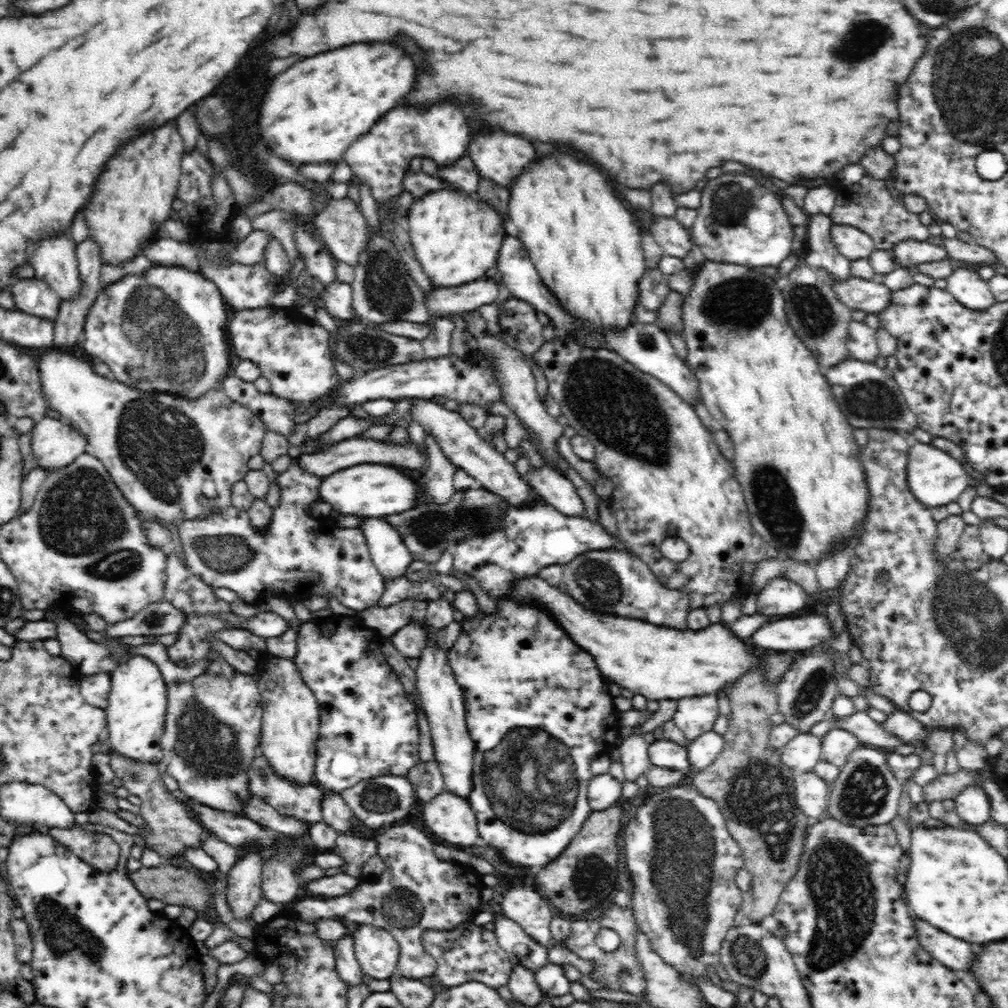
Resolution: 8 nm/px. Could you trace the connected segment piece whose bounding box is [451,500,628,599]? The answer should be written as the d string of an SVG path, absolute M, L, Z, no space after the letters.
M536 500L534 504L526 506L512 506L508 504L504 518L498 522L498 528L490 535L477 535L460 542L457 542L451 549L453 554L453 567L460 572L473 572L476 580L485 592L492 598L498 599L509 587L509 581L513 577L536 576L540 569L551 564L565 565L574 560L580 553L586 551L607 551L615 548L617 551L628 551L619 536L612 536L604 526L588 517L566 516L556 510L544 500Z

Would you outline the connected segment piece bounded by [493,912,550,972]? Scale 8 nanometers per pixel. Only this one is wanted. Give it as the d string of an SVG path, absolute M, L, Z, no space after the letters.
M502 912L493 914L497 943L505 950L513 966L522 965L532 972L550 963L547 947L538 944L516 921L503 917Z

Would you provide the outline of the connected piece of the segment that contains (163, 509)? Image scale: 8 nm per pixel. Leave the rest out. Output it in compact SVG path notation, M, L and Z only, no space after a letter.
M50 350L38 356L37 374L46 403L60 412L64 422L70 422L88 436L88 446L102 461L116 487L135 505L136 512L146 512L152 520L172 524L181 518L192 520L228 507L232 485L250 470L247 460L259 453L266 433L262 419L246 405L231 400L223 389L210 390L196 400L166 392L144 392L118 379L98 376L88 362L60 350Z

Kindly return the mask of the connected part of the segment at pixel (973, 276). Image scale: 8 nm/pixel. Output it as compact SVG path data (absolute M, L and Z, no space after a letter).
M956 268L946 278L947 292L971 309L987 309L996 298L990 293L988 281L970 268Z

